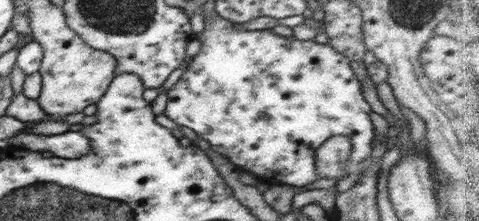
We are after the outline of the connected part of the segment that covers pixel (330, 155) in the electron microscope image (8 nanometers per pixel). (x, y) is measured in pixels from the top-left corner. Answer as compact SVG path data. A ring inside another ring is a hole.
M334 136L326 140L316 151L316 171L320 178L336 178L348 176L348 162L352 156L350 140L344 136Z

